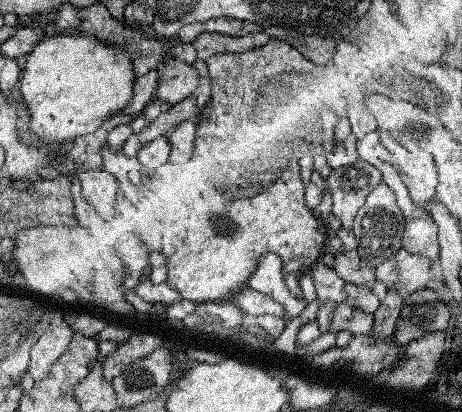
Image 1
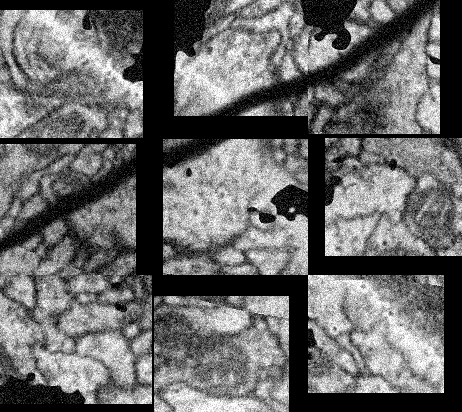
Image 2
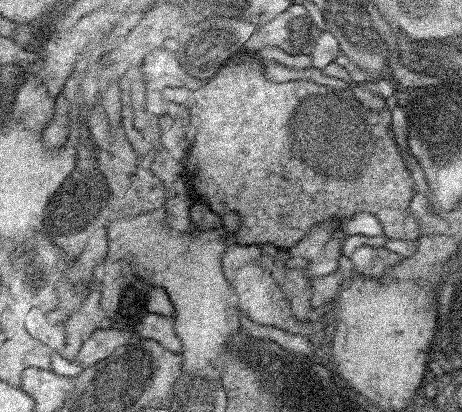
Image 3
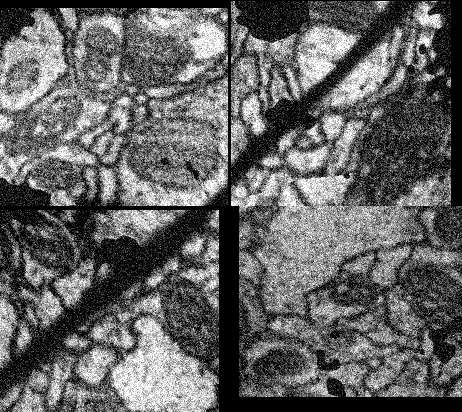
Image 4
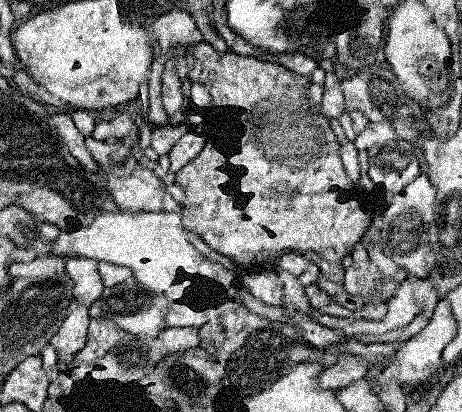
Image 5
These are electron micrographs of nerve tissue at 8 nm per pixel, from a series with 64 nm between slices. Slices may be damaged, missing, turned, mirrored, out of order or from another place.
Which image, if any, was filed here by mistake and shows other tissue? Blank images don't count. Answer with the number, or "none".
none

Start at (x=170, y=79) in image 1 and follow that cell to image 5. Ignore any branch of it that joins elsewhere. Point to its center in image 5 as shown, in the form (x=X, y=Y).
(x=172, y=95)

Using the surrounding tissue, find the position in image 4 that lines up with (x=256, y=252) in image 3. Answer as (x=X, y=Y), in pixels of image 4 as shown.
(x=253, y=186)

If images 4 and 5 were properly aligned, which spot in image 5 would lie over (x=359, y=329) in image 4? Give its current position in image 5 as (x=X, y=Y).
(x=112, y=346)

